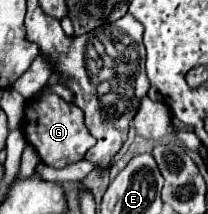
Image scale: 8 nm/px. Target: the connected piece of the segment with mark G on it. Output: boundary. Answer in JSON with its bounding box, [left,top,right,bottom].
[23,93,95,169]

